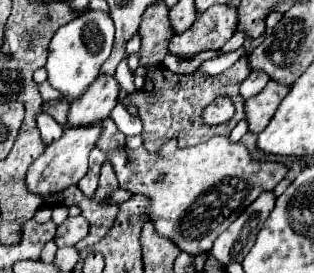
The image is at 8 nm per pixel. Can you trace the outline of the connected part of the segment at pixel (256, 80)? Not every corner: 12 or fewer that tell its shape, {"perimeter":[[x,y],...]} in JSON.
{"perimeter":[[252,69],[242,81],[244,99],[254,97],[266,87],[270,77]]}

